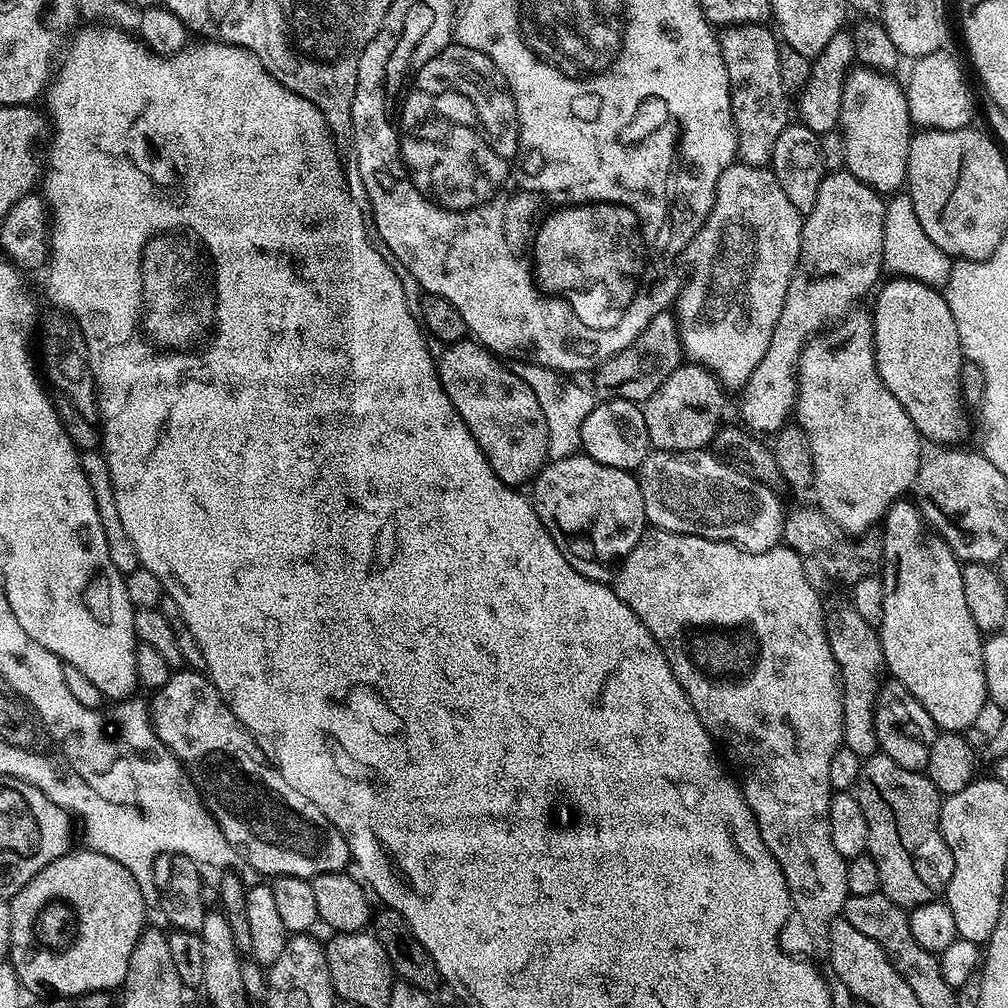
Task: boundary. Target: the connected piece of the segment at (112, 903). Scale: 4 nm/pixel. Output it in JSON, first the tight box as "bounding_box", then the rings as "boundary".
{"bounding_box":[10,850,146,998],"boundary":[[[73,850],[50,862],[18,894],[11,897],[12,946],[10,963],[25,993],[49,988],[60,996],[73,998],[86,991],[111,993],[123,985],[130,964],[130,950],[146,927],[144,899],[138,882],[114,858],[91,850]]]}

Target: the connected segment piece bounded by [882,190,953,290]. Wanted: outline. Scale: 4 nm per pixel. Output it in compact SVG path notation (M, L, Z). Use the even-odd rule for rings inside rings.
M900 190L887 197L884 206L884 233L882 234L884 268L892 271L891 275L906 280L917 280L926 286L940 290L950 278L953 257L948 256L934 242L930 242L922 222L914 214L914 202L907 191Z

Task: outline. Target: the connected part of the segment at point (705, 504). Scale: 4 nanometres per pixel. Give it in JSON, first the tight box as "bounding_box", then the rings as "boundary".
{"bounding_box":[636,451,786,552],"boundary":[[[651,451],[636,477],[651,527],[726,540],[748,552],[765,552],[781,543],[786,508],[780,505],[779,495],[711,451]]]}

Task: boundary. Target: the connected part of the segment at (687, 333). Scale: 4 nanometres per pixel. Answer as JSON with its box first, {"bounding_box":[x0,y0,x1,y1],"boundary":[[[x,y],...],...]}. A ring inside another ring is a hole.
{"bounding_box":[674,162,804,389],"boundary":[[[733,162],[718,178],[716,197],[706,222],[682,253],[683,259],[688,259],[689,272],[688,281],[682,284],[674,301],[680,347],[691,363],[707,368],[725,389],[743,389],[770,347],[770,338],[774,326],[778,326],[782,302],[786,302],[786,290],[790,290],[790,278],[798,262],[803,225],[804,216],[794,210],[790,198],[786,198],[782,186],[778,186],[778,178],[774,178],[771,167],[755,168]]]}

